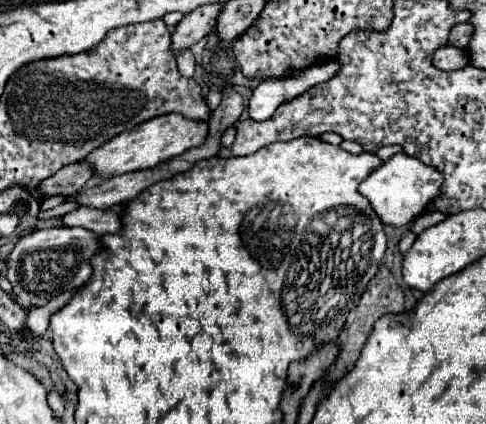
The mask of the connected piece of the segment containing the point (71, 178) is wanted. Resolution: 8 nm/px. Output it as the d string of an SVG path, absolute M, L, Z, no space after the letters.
M81 160L77 164L67 164L61 168L61 172L53 174L49 180L41 182L41 192L45 196L61 194L61 196L73 196L77 194L89 180L93 178L93 168L87 160Z

